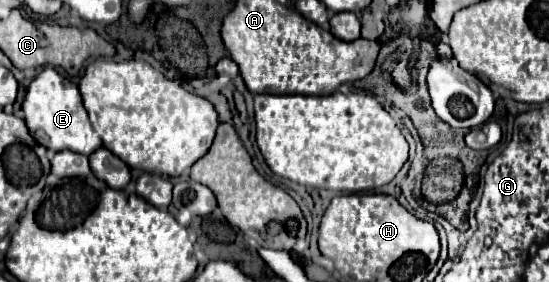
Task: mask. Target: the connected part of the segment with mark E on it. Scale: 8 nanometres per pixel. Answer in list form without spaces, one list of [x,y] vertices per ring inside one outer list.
[[[44,67],[28,85],[22,101],[22,113],[30,135],[50,151],[68,149],[74,153],[90,155],[94,153],[94,149],[102,147],[102,139],[88,121],[88,113],[82,105],[78,85],[62,77],[54,67]]]

